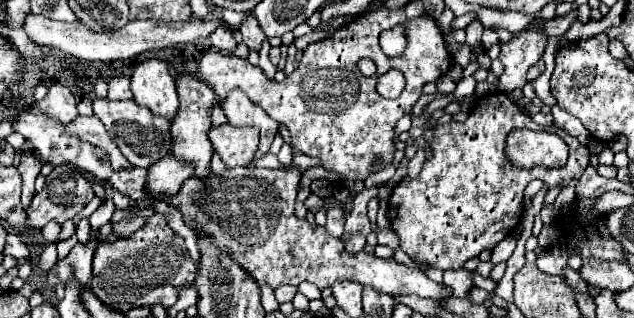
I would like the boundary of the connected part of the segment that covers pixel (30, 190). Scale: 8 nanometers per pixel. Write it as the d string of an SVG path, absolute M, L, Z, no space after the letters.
M23 152L17 170L19 170L21 178L23 178L21 202L23 202L25 208L29 206L29 202L31 202L31 198L33 198L33 194L35 194L35 178L39 176L41 166L43 166L43 162L41 162L37 156L33 156L31 152Z

